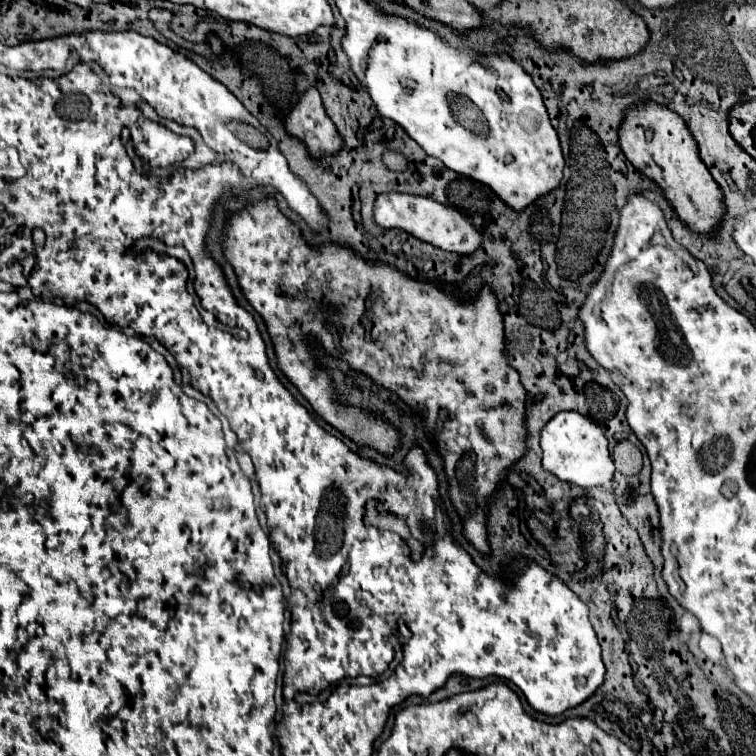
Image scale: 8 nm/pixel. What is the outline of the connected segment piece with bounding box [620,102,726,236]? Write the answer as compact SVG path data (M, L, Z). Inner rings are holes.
M654 102L638 106L638 110L630 110L630 114L626 114L622 122L620 148L640 174L660 186L676 216L682 218L682 222L690 230L708 236L720 228L720 222L724 220L722 216L726 214L724 194L708 174L706 166L702 166L694 138L690 138L690 132L686 130L682 118L670 114L670 110L666 110L664 106L654 106Z

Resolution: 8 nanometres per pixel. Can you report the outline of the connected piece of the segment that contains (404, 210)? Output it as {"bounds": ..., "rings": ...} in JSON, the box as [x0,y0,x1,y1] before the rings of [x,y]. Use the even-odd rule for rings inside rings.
{"bounds":[374,192,482,254],"rings":[[[398,192],[380,194],[376,198],[374,220],[382,228],[400,228],[416,238],[422,238],[428,244],[434,244],[436,248],[456,252],[456,254],[472,254],[482,244],[482,234],[468,216],[426,196],[412,196],[412,194],[398,194]]]}

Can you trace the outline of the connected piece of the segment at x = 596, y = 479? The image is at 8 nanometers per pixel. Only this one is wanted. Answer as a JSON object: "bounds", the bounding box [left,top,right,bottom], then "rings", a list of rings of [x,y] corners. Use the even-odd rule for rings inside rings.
{"bounds":[540,412,614,488],"rings":[[[558,412],[544,428],[540,446],[544,452],[544,468],[548,472],[560,472],[560,480],[582,488],[604,486],[612,480],[614,462],[608,450],[608,438],[604,430],[580,412]]]}

